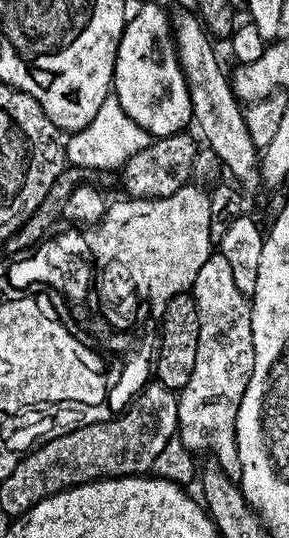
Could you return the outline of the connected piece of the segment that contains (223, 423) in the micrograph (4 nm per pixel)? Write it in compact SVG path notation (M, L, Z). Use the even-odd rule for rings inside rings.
M212 254L208 258L208 262L204 262L204 266L200 266L200 274L196 274L194 279L194 287L192 289L194 305L198 307L198 321L200 322L200 334L198 335L198 345L196 346L196 366L192 370L192 378L188 378L186 385L177 393L178 398L178 430L177 439L184 442L184 446L188 446L188 450L195 454L201 452L211 452L219 467L223 469L230 477L237 477L240 473L240 458L238 457L238 447L236 446L236 414L240 410L240 402L244 398L244 390L248 390L248 382L252 378L252 370L254 369L254 338L253 338L253 318L252 304L248 299L247 293L240 290L240 286L236 286L236 278L232 276L232 266L228 264L228 258L224 258L220 254Z

